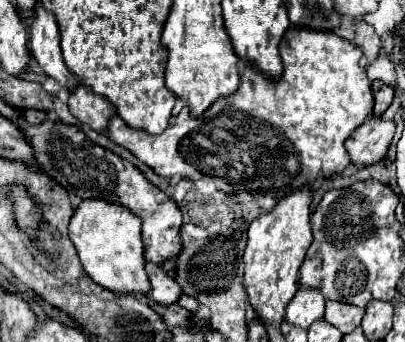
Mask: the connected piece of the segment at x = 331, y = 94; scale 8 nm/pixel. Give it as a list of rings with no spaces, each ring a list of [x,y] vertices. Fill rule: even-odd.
[[[290,26],[280,42],[280,50],[284,64],[282,76],[268,78],[254,64],[248,64],[240,72],[240,88],[230,96],[218,98],[204,114],[192,116],[188,106],[184,106],[174,124],[160,136],[150,136],[146,130],[132,130],[132,126],[128,126],[120,116],[114,116],[108,124],[110,140],[128,148],[158,176],[170,178],[180,174],[192,182],[206,180],[214,182],[216,188],[226,194],[246,192],[254,200],[262,196],[280,200],[290,190],[314,182],[320,172],[324,176],[342,172],[350,164],[344,140],[372,114],[374,106],[370,80],[366,78],[364,68],[360,68],[362,50],[334,32],[308,30],[304,26]]]

